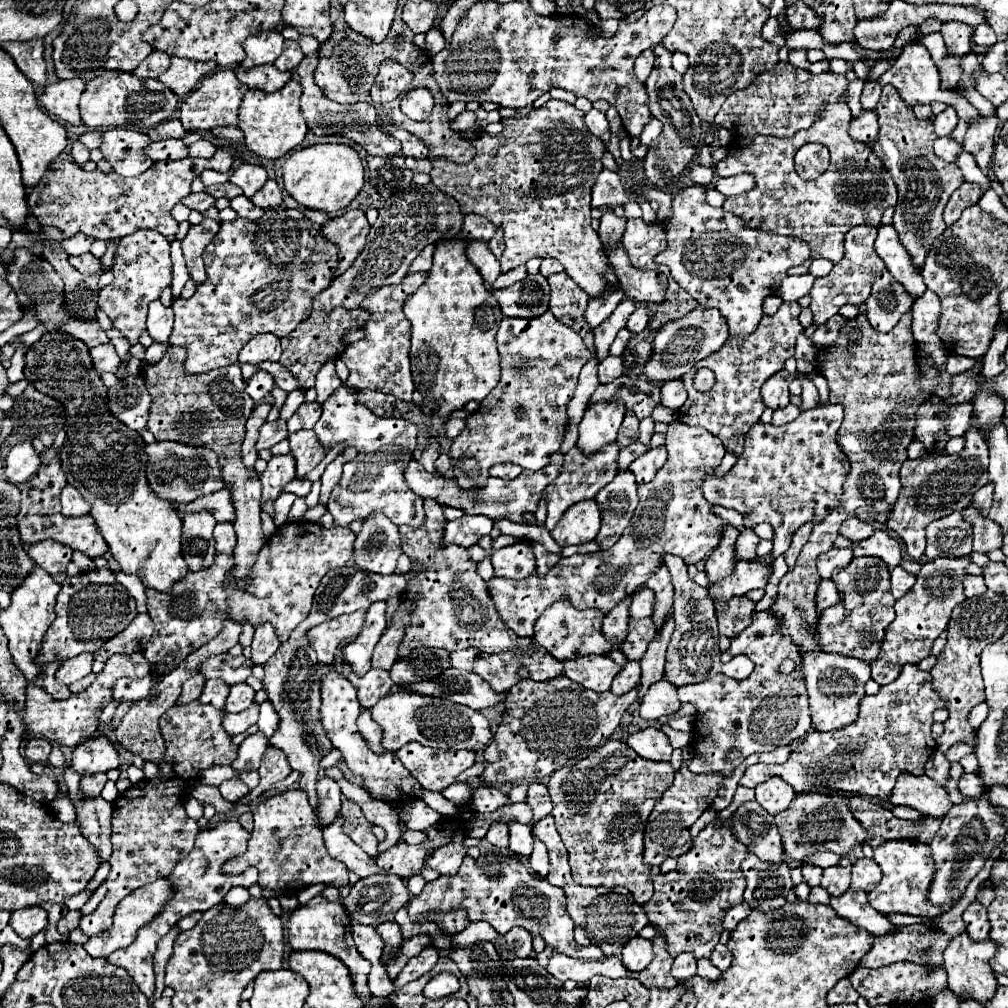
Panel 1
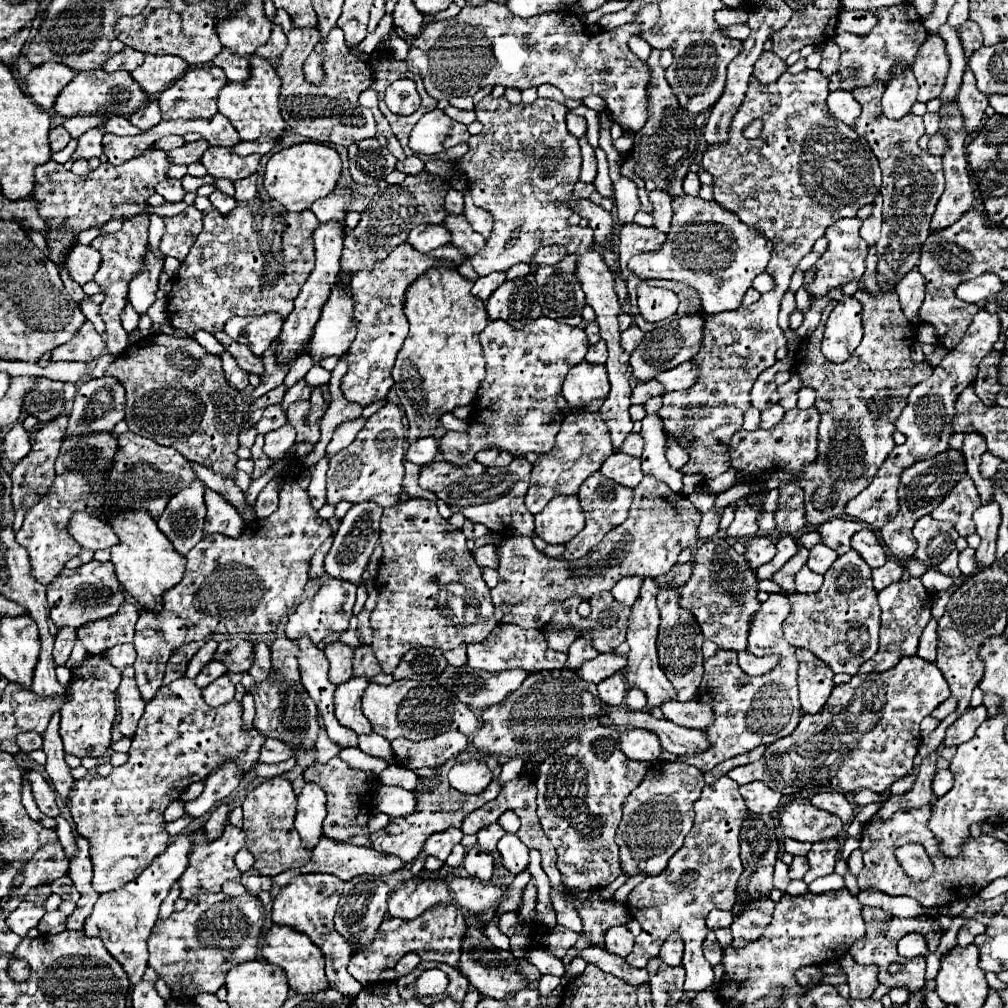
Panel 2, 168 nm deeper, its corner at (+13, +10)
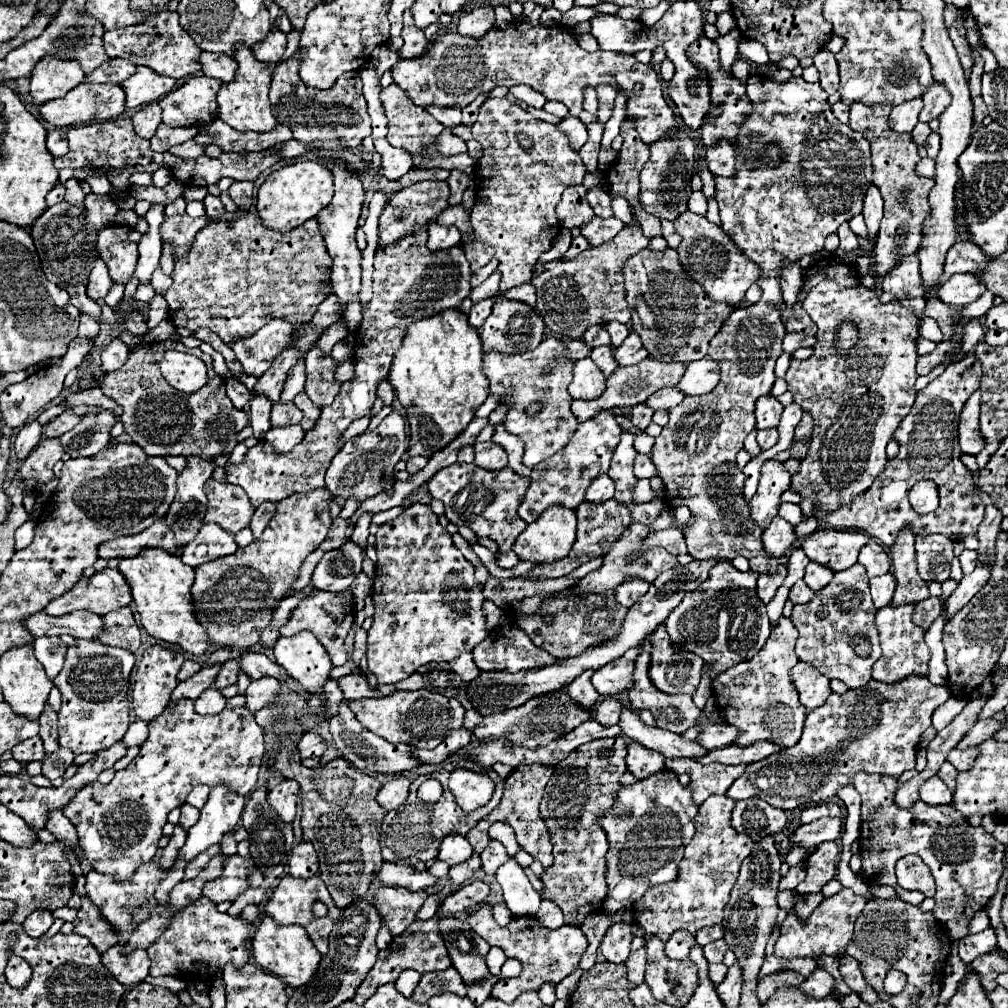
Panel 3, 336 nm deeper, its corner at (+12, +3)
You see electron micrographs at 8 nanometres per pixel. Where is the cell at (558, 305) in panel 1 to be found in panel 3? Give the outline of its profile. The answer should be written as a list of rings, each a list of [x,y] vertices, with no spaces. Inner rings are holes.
[[[634,218],[632,228],[622,228],[616,238],[580,252],[578,258],[536,264],[530,284],[536,288],[536,306],[544,318],[548,332],[560,334],[562,338],[582,338],[582,334],[596,324],[608,324],[612,321],[628,324],[630,306],[626,302],[622,268],[630,256],[638,254],[648,244],[650,240],[642,234]]]

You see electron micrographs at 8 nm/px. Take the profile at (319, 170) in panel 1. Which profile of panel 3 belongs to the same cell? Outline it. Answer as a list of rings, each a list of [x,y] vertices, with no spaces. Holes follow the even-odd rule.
[[[298,160],[290,166],[284,166],[272,172],[266,182],[258,188],[256,210],[262,218],[262,224],[270,230],[290,232],[304,224],[310,218],[316,218],[322,208],[332,200],[332,174],[328,168],[316,160]]]

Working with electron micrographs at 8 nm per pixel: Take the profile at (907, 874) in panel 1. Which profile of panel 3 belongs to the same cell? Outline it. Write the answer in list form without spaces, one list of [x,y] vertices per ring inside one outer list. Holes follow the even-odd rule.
[[[856,772],[852,786],[860,792],[862,796],[862,824],[860,824],[860,836],[858,836],[858,846],[860,846],[860,856],[862,856],[862,874],[866,876],[868,884],[888,884],[896,888],[898,896],[904,902],[914,904],[914,896],[920,896],[920,892],[910,892],[902,890],[896,884],[894,876],[894,864],[906,856],[906,854],[918,854],[924,864],[930,868],[934,882],[936,882],[936,893],[934,896],[936,906],[932,914],[936,916],[938,922],[942,922],[948,930],[952,940],[960,940],[968,934],[968,924],[974,918],[976,912],[984,910],[990,902],[990,898],[998,890],[998,880],[1002,876],[1002,856],[1004,856],[1004,844],[994,840],[992,834],[988,834],[982,826],[974,828],[968,824],[968,820],[954,810],[952,806],[928,806],[922,800],[918,800],[912,808],[902,810],[894,802],[894,794],[898,790],[898,778],[894,776],[880,776],[880,774],[866,774],[866,772]]]

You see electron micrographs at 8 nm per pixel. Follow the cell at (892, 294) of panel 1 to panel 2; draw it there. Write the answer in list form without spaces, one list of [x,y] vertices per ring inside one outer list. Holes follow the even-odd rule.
[[[875,81],[867,87],[857,87],[853,97],[861,103],[863,113],[855,123],[855,131],[867,139],[869,147],[879,159],[883,171],[883,231],[879,245],[869,247],[869,255],[865,261],[865,273],[861,279],[861,287],[869,295],[879,295],[885,291],[893,291],[895,285],[919,263],[919,251],[923,241],[929,235],[929,221],[935,211],[935,203],[943,193],[943,157],[929,155],[919,149],[917,141],[925,133],[923,119],[909,113],[901,119],[889,119],[881,111],[881,95],[883,83]]]

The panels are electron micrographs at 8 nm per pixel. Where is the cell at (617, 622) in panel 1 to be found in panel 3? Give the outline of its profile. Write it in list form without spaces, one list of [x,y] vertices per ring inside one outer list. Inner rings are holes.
[[[588,670],[588,672],[584,672],[584,674],[580,674],[570,686],[568,686],[568,696],[578,704],[578,706],[582,706],[582,708],[586,708],[586,710],[592,710],[596,704],[598,704],[598,692],[596,692],[596,688],[592,686],[592,682],[590,682],[590,676],[592,676],[594,672],[592,670]]]

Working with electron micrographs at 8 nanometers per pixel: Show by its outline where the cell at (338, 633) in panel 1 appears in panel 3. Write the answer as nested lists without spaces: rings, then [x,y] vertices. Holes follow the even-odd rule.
[[[312,590],[304,600],[298,602],[290,620],[280,628],[280,636],[294,636],[300,630],[310,630],[310,632],[316,634],[320,644],[330,654],[332,664],[334,666],[344,666],[346,660],[348,660],[346,648],[344,648],[344,638],[346,638],[348,630],[352,628],[352,622],[354,622],[354,596],[350,592],[332,594],[332,592]]]

